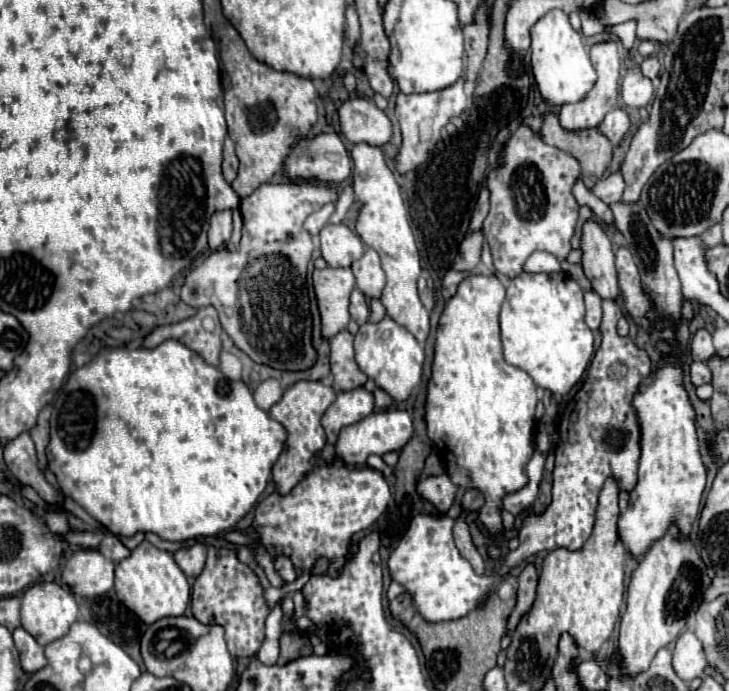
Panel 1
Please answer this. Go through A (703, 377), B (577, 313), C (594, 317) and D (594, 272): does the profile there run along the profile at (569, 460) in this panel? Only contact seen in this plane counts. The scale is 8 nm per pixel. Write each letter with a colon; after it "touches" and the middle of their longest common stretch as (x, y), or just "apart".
A: apart
B: touches (588, 367)
C: touches (602, 313)
D: touches (610, 299)

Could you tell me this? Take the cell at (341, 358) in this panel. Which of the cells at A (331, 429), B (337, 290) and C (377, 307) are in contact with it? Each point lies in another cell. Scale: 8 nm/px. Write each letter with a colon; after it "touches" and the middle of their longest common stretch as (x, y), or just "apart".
A: touches (349, 389)
B: touches (338, 333)
C: apart

